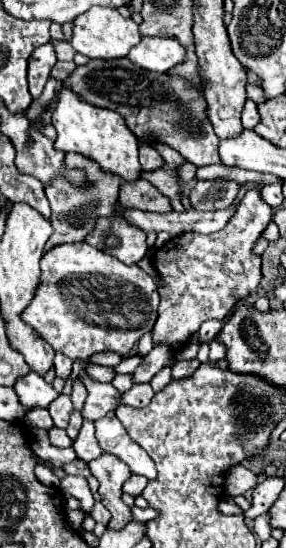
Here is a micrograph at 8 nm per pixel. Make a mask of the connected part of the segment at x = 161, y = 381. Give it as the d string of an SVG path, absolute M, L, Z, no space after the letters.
M163 368L163 370L159 370L159 372L153 376L151 388L153 388L155 392L161 392L169 382L171 382L171 368Z

